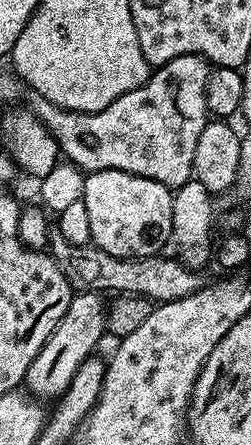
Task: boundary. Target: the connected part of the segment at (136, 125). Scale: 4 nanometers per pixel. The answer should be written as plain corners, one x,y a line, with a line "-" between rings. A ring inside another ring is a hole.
181,55
165,63
148,76
146,83
121,95
109,107
96,113
72,113
45,99
40,93
32,92
30,112
42,121
51,138
59,145
60,154
68,157
75,165
80,165
87,173
96,173
106,169
125,171
153,179
165,188
176,191
193,177
193,155
197,151
197,139
209,120
207,111
207,76
209,65
197,55

